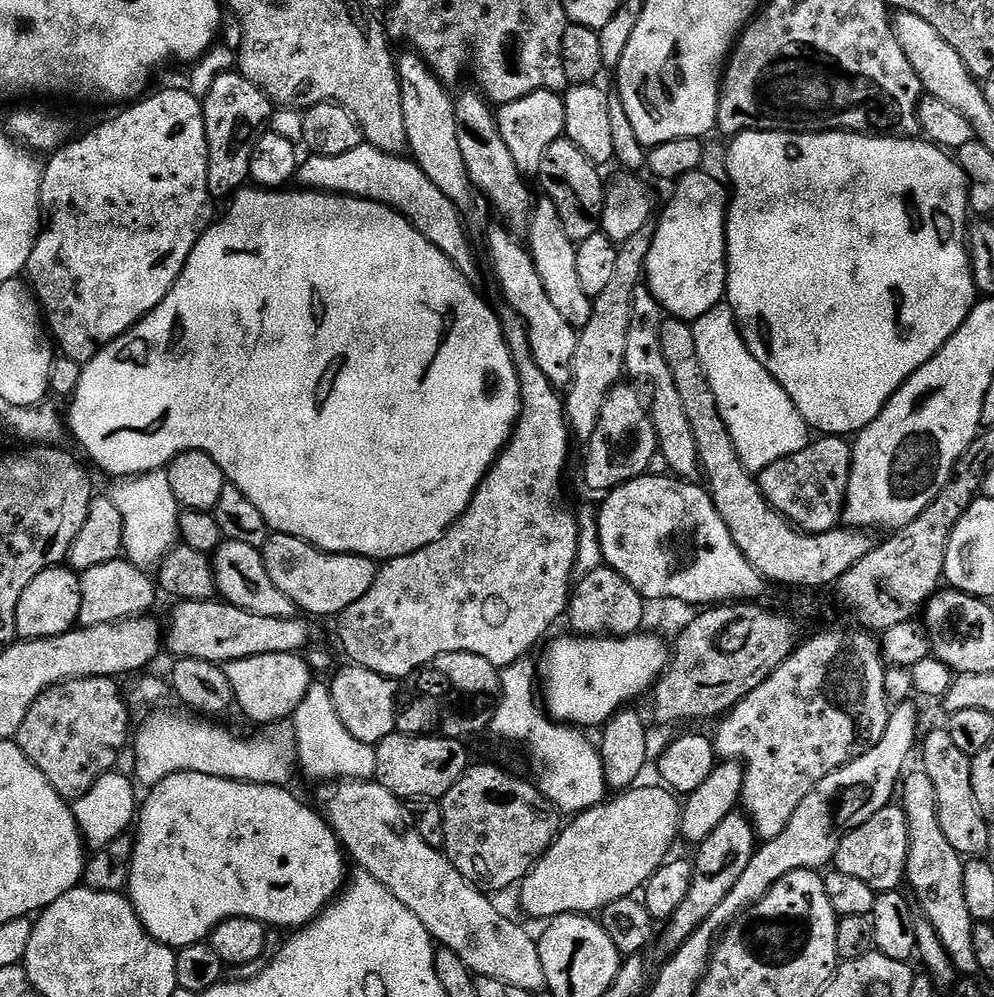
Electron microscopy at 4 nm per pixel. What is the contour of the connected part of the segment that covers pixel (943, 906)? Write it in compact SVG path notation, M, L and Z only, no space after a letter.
M923 770L911 772L902 780L902 807L910 830L906 884L907 887L912 887L911 895L923 919L928 920L930 926L934 926L938 938L942 938L942 946L946 946L946 954L950 954L952 967L957 973L972 974L977 971L977 966L972 929L974 921L966 906L964 889L965 861L956 853L954 846L950 846L946 834L942 834L942 825L938 822L938 794L934 790L930 774Z

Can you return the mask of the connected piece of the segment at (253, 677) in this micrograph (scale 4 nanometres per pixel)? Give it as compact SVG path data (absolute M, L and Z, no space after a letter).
M258 654L254 658L231 660L223 665L226 678L230 680L230 690L235 707L241 708L256 724L271 726L287 721L296 715L302 698L306 698L314 683L314 672L303 655Z

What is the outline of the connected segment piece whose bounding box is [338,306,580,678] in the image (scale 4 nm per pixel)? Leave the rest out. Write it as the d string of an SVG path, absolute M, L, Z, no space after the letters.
M507 306L501 307L498 315L500 325L504 327L504 340L508 344L508 349L512 351L512 361L516 363L516 373L520 379L520 416L516 419L516 426L512 429L512 436L509 438L507 446L500 451L499 458L494 461L492 468L484 475L483 482L478 486L470 506L466 506L464 513L437 540L430 542L430 546L422 546L422 550L418 550L414 554L406 554L381 563L374 578L374 586L370 586L370 590L366 590L366 594L362 594L362 598L358 598L358 602L354 602L354 606L346 606L346 610L338 617L340 644L344 647L345 654L349 656L347 659L351 663L362 666L366 670L374 670L383 676L411 677L421 671L419 668L423 664L431 665L442 654L451 652L479 654L495 668L501 670L509 668L514 662L525 659L529 655L528 651L540 639L543 641L549 635L547 632L551 630L552 623L559 616L561 619L568 610L570 593L574 587L572 571L576 568L576 555L580 552L580 528L576 525L571 510L558 504L559 485L562 482L564 470L568 466L568 440L570 441L564 404L557 389L553 388L552 383L546 378L546 374L542 374L542 370L538 370L538 362L534 360L534 354L530 350L528 331L524 328L522 318L514 309Z

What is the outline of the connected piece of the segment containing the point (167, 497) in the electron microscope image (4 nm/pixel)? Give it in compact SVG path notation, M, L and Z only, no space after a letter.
M167 471L147 472L141 476L129 476L115 481L110 489L114 506L122 514L124 527L123 555L138 568L152 570L168 555L171 548L180 540L181 506L170 490L170 478Z

